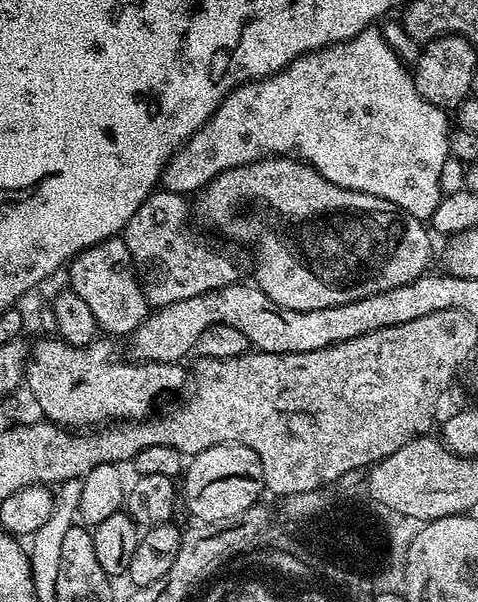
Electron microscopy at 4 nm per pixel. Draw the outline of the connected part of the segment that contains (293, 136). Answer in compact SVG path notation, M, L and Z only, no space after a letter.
M372 26L370 28L366 28L363 32L358 32L353 38L349 38L348 40L343 40L340 44L328 44L326 48L319 48L316 52L307 52L303 56L298 56L296 60L290 64L287 68L284 68L282 72L274 72L272 76L263 76L260 80L248 80L246 84L239 84L233 89L228 96L223 99L222 102L217 106L215 113L211 115L211 117L203 123L201 127L198 128L197 131L192 134L188 138L188 140L184 140L183 144L175 149L173 155L171 155L170 160L167 161L167 165L163 167L163 174L161 177L161 184L164 189L168 192L178 192L180 194L195 194L198 193L199 189L206 188L207 184L213 178L217 178L217 174L221 174L227 170L233 170L239 166L245 166L246 164L252 164L255 160L263 160L267 156L289 156L296 160L303 161L304 164L309 164L311 167L315 168L322 174L323 177L326 178L329 182L333 182L337 186L341 186L342 188L348 188L349 190L357 190L358 192L364 192L365 194L373 194L377 198L385 198L385 202L389 202L390 204L394 204L396 208L400 208L401 211L406 212L409 216L416 216L417 219L422 220L424 222L430 221L431 215L433 214L433 210L437 210L437 206L439 205L441 199L441 166L444 165L447 157L452 155L453 150L451 150L451 140L447 137L447 120L449 124L449 116L444 109L437 107L433 102L429 102L425 98L421 98L421 94L417 90L417 86L415 85L415 77L409 71L408 65L403 63L400 60L398 54L391 49L389 42L384 38L382 31L378 27Z

